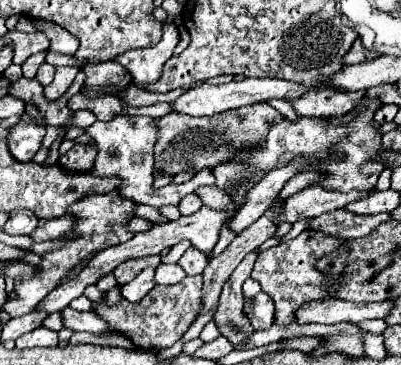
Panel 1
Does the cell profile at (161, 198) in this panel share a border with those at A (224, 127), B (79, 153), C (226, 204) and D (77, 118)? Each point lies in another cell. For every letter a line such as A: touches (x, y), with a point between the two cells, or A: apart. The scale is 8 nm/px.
A: touches (153, 146)
B: touches (95, 156)
C: touches (204, 185)
D: touches (91, 124)

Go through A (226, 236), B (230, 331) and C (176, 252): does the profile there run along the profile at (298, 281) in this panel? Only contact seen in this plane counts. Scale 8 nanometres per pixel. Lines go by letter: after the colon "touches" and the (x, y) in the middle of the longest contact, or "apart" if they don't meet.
A: apart
B: touches (254, 264)
C: apart

